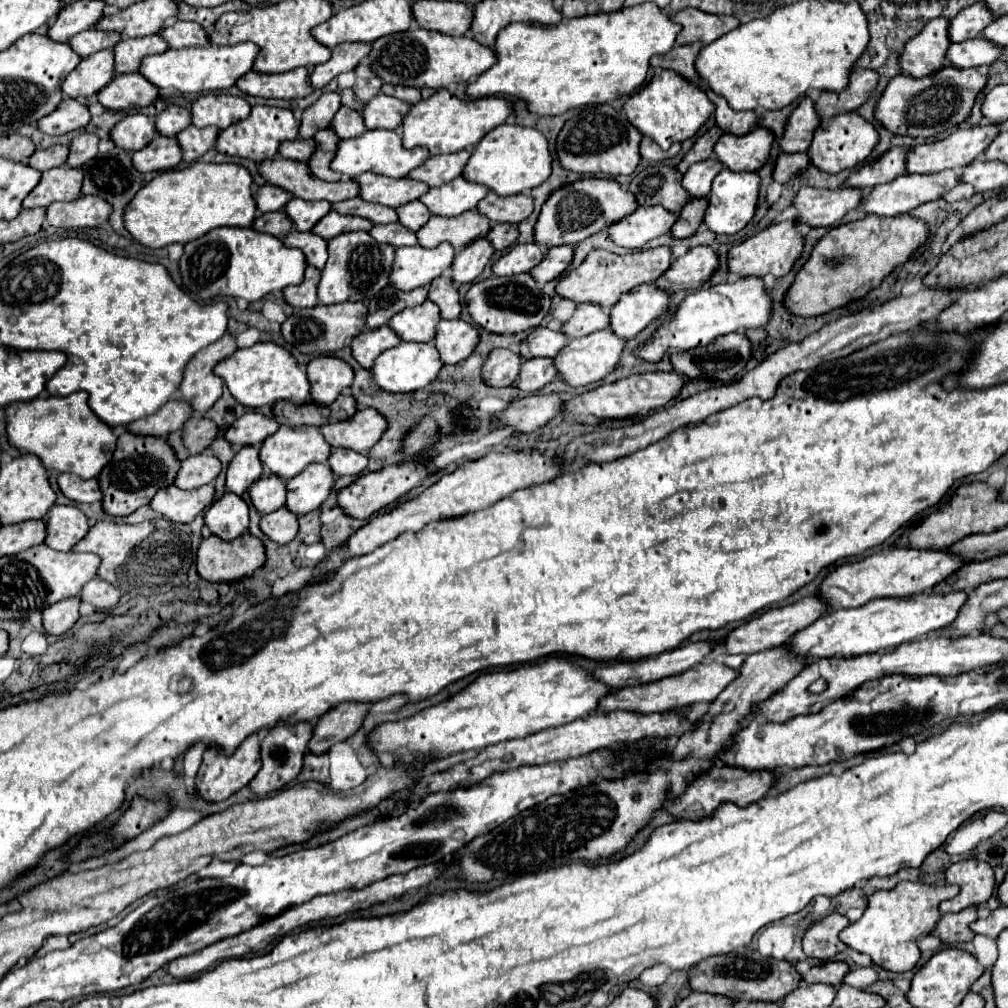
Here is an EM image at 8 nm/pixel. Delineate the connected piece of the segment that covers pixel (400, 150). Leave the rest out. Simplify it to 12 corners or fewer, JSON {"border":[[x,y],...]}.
{"border":[[396,131],[340,141],[332,169],[404,177],[428,157]]}

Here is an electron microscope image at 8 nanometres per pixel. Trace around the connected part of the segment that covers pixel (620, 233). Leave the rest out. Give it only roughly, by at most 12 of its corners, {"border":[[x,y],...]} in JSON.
{"border":[[660,205],[638,207],[612,223],[616,245],[640,249],[668,233],[676,215]]}

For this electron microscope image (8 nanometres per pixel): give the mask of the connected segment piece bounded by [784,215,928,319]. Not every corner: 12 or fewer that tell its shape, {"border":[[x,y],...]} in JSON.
{"border":[[910,215],[838,225],[786,291],[818,317],[876,289],[926,243]]}

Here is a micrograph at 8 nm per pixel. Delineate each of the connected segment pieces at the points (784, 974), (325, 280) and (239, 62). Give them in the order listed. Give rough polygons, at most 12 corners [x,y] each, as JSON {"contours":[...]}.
{"contours":[[[738,949],[688,971],[692,991],[782,1001],[802,983],[788,961]],[[366,231],[328,241],[318,301],[368,303],[394,247]],[[254,43],[144,57],[158,89],[208,93],[252,69]]]}

